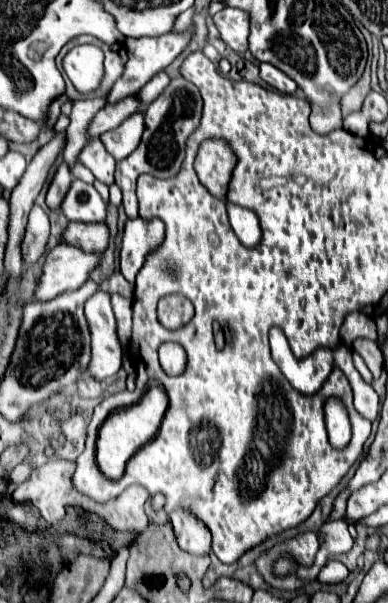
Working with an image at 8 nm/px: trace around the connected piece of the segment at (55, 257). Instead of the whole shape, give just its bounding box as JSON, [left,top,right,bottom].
[36,244,98,300]

